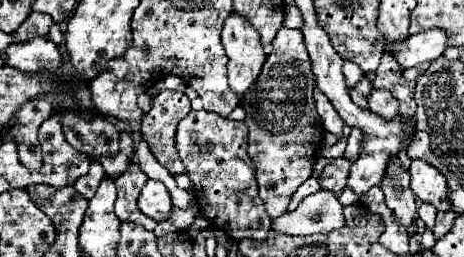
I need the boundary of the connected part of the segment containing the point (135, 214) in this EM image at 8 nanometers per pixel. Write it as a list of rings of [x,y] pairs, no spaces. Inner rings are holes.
[[[131,162],[127,172],[123,172],[117,180],[117,200],[115,200],[115,214],[119,220],[131,220],[141,224],[147,230],[153,230],[157,226],[155,220],[151,220],[149,216],[145,216],[139,206],[137,206],[137,198],[141,194],[141,188],[147,182],[147,174],[139,168],[139,164]]]

